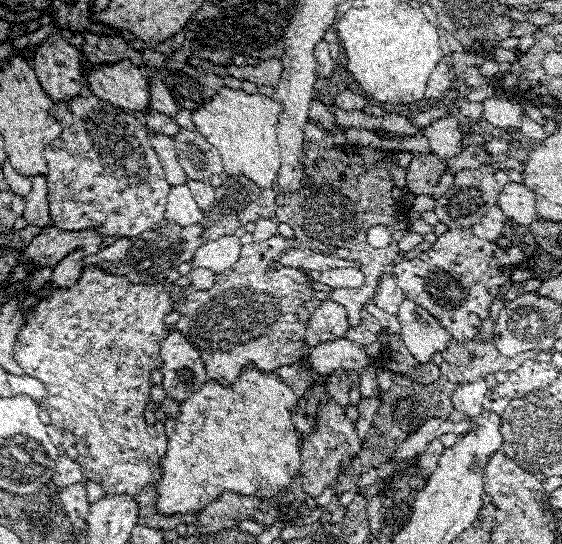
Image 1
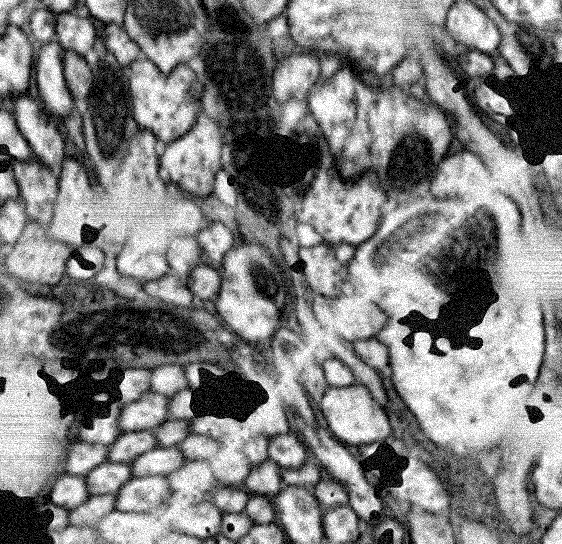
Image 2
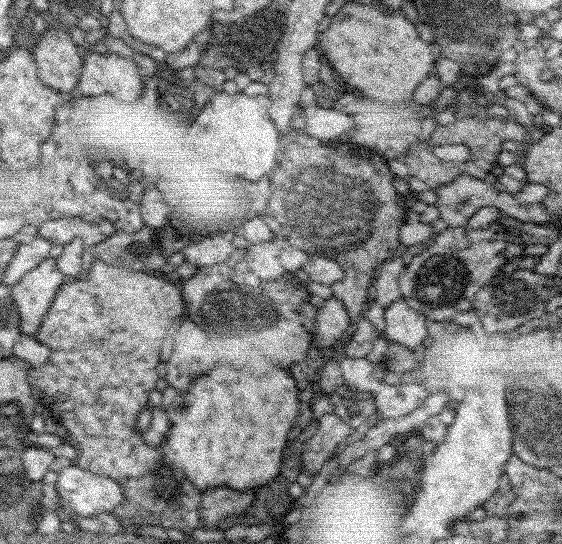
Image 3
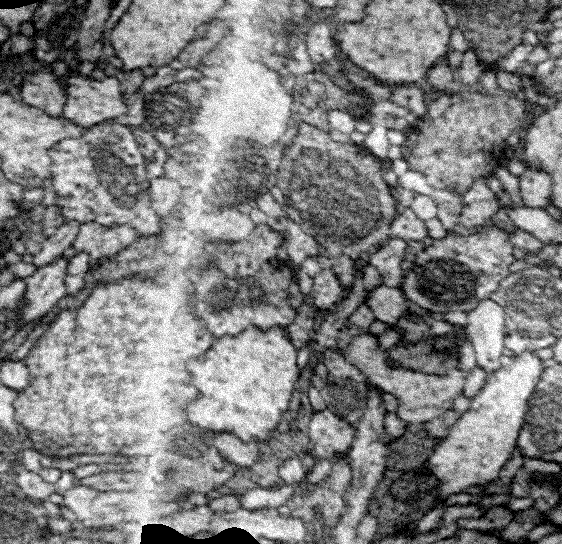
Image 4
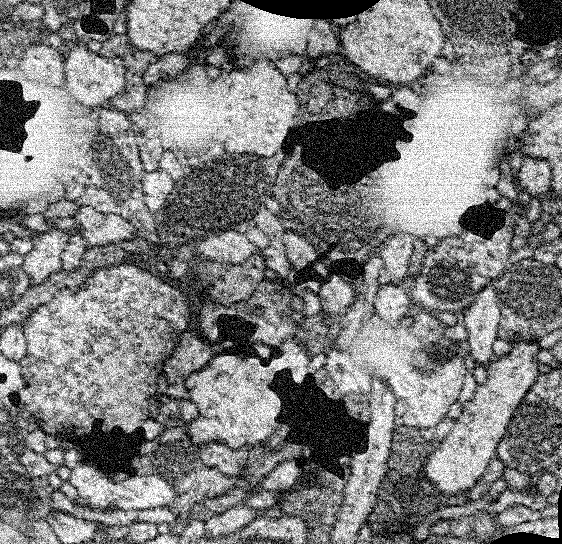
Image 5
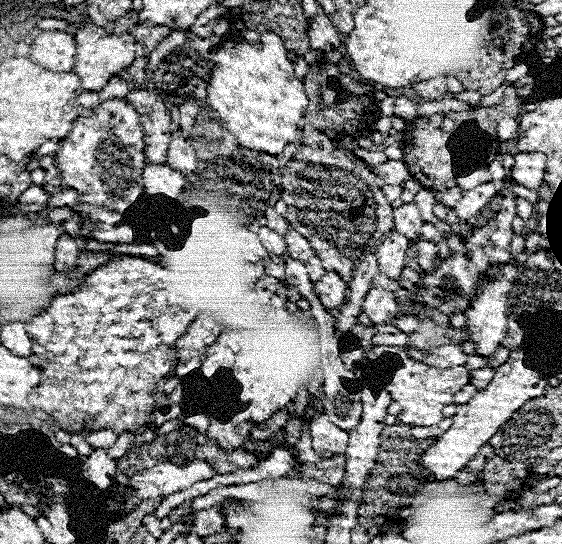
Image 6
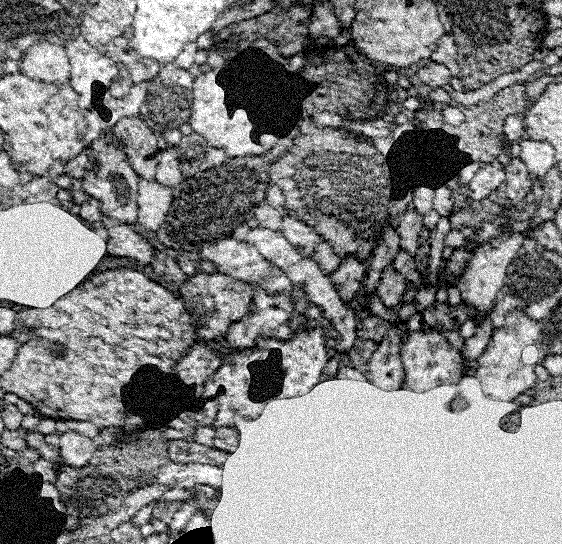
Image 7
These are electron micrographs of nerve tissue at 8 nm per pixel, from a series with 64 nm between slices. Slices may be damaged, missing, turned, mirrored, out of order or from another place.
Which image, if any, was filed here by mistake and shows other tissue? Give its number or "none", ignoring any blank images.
2

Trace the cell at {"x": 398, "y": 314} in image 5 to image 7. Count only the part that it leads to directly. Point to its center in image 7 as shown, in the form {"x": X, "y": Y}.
{"x": 393, "y": 288}

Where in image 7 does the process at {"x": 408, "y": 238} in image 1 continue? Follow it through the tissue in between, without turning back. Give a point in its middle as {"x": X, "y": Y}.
{"x": 422, "y": 198}

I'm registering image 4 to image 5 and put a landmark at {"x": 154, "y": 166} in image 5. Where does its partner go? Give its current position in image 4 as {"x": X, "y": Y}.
{"x": 158, "y": 171}

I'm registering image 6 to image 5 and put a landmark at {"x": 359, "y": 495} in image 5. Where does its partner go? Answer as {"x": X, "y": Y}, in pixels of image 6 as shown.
{"x": 353, "y": 490}

